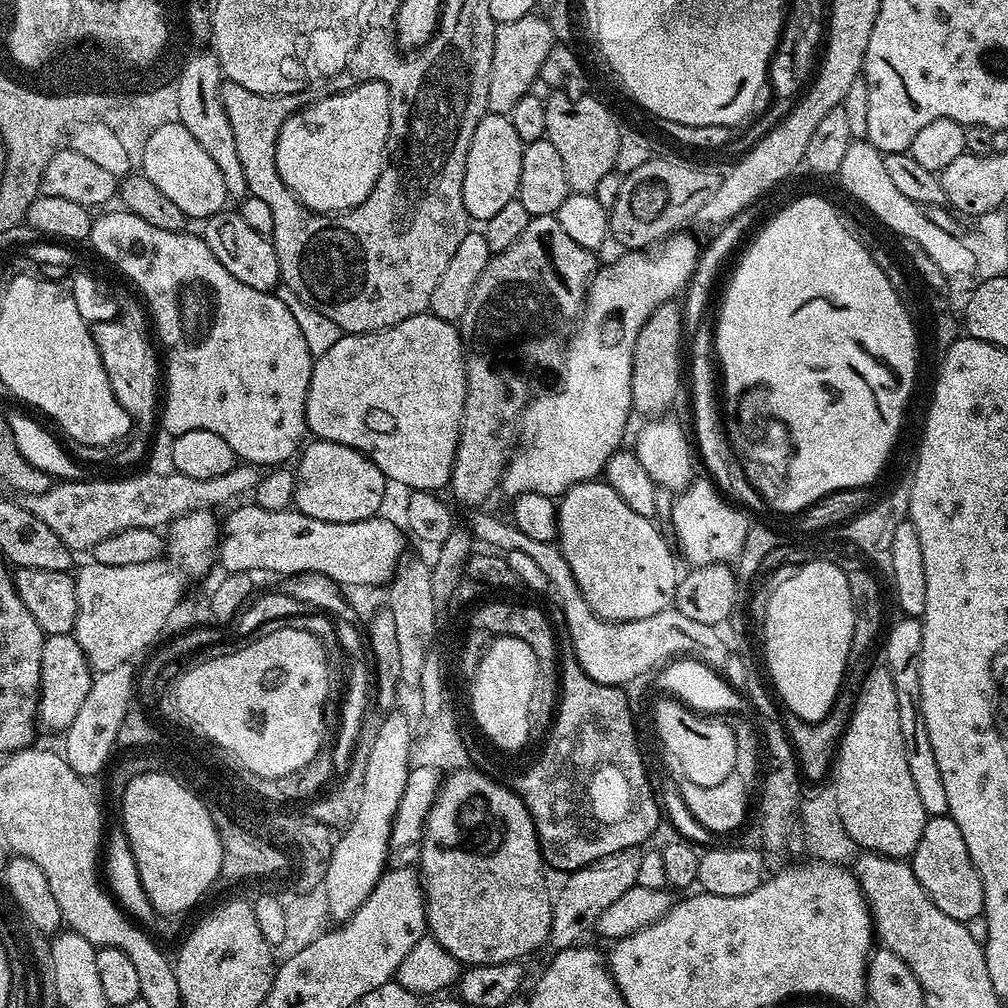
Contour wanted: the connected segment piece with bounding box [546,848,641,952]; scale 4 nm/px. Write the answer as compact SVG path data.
M628 848L621 854L615 856L608 856L592 864L580 868L572 873L569 873L565 878L565 882L559 892L553 899L551 930L548 932L547 945L552 946L553 951L564 951L567 948L577 945L580 932L583 926L591 925L591 922L600 916L602 910L608 908L610 903L615 899L620 898L626 890L636 884L638 869L641 855L635 852L635 849Z

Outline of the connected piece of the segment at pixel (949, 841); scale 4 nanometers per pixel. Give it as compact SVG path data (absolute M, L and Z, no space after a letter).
M951 816L928 817L922 838L911 854L910 865L922 890L947 917L965 922L982 916L984 891L980 875L970 858L966 840Z

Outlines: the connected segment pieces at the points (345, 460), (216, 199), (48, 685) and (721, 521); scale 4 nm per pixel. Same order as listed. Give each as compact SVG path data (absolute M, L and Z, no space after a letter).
M313 439L299 453L300 465L295 465L295 511L322 522L345 524L368 520L377 515L384 504L386 477L382 469L368 456L338 442Z
M179 122L158 126L150 134L142 172L150 178L150 182L154 182L154 186L158 186L158 190L162 190L162 194L166 194L166 198L178 205L178 210L182 210L185 217L207 218L229 203L218 166L214 166L210 154L206 154L206 150L194 142L194 137Z
M58 634L45 639L42 650L42 670L40 671L40 706L39 719L57 734L63 733L74 722L86 694L94 679L94 670L88 665L86 654L78 646L75 635Z
M708 478L693 479L677 496L680 497L672 504L671 539L682 560L684 555L685 565L701 568L707 564L728 564L735 561L750 527L750 520L743 516L745 513L735 503L725 499L716 484Z

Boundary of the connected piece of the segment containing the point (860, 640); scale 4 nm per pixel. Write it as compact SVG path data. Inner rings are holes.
M868 571L864 576L852 576L852 591L856 592L856 604L854 610L854 634L852 635L852 645L848 655L848 667L843 684L840 686L840 693L836 695L836 701L832 708L821 720L808 722L808 732L786 732L788 739L795 751L796 762L799 767L799 775L805 781L820 780L829 775L830 765L834 760L834 753L840 743L840 737L844 735L844 730L848 726L848 717L852 715L852 710L860 691L860 681L866 671L864 665L864 655L868 652L868 647L872 644L872 639L880 632L880 597L882 596L881 585L872 588L872 581L876 579Z

